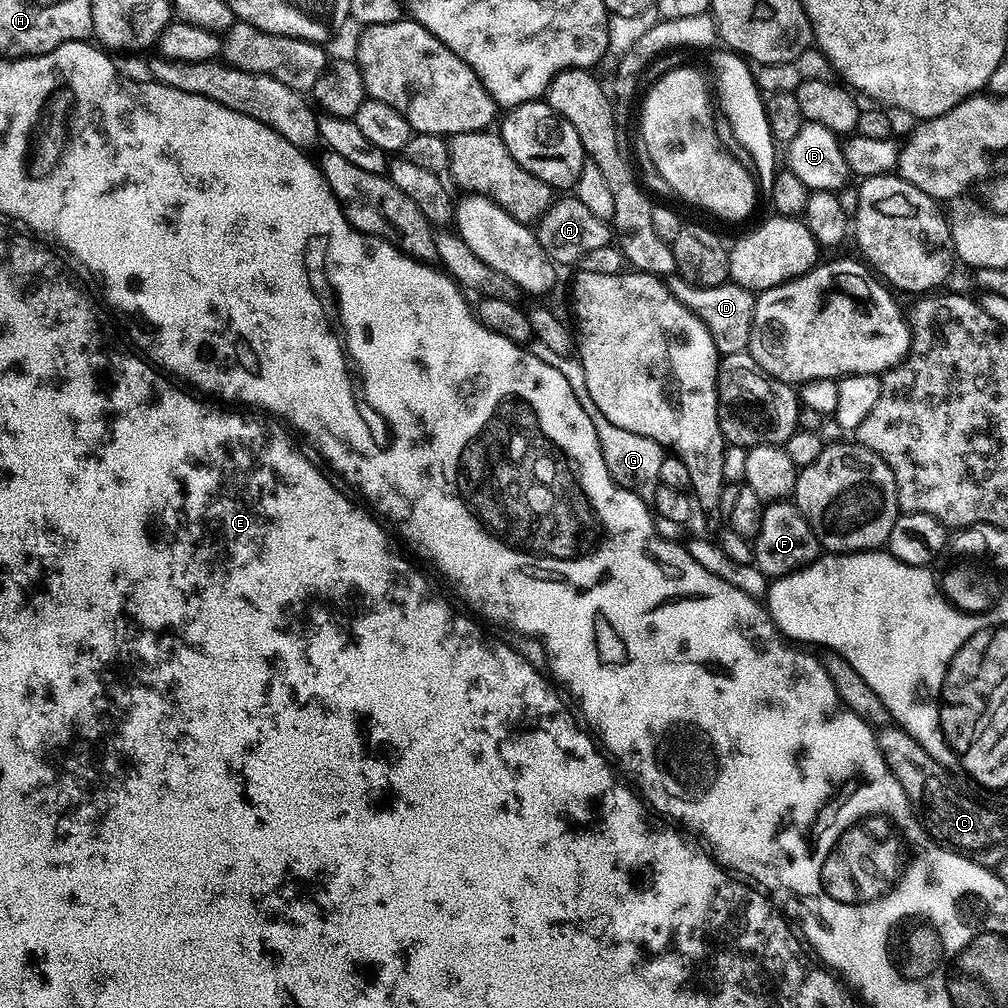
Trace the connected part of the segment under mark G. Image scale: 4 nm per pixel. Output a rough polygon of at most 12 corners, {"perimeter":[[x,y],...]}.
{"perimeter":[[537,340],[530,351],[558,370],[594,424],[603,461],[624,488],[660,475],[661,444],[616,426],[587,389],[577,357]]}

